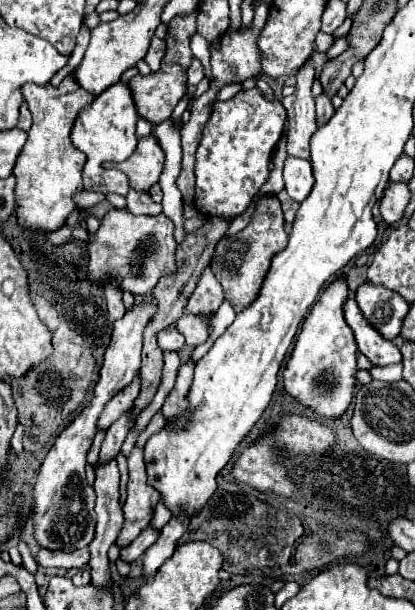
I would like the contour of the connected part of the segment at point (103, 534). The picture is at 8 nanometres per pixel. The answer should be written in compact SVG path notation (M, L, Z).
M107 461L105 465L101 465L101 469L95 469L97 479L93 483L93 489L97 493L97 503L95 503L95 513L97 513L97 531L95 531L95 539L89 543L89 551L91 551L91 559L89 559L89 567L91 567L91 583L93 585L111 585L109 579L109 559L107 559L107 551L109 547L115 543L117 533L121 531L123 525L123 511L121 511L121 491L119 491L119 469L117 469L117 461Z

